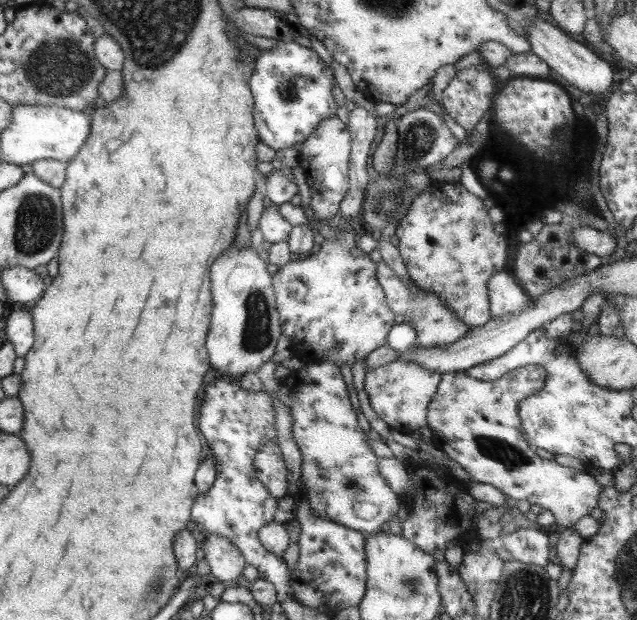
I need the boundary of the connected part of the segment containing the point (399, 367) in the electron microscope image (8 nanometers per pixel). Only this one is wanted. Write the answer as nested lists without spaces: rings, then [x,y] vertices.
[[[392,361],[365,373],[364,394],[368,397],[370,408],[389,428],[410,433],[426,426],[426,409],[432,395],[436,392],[441,374],[428,371],[420,365],[408,361]]]

